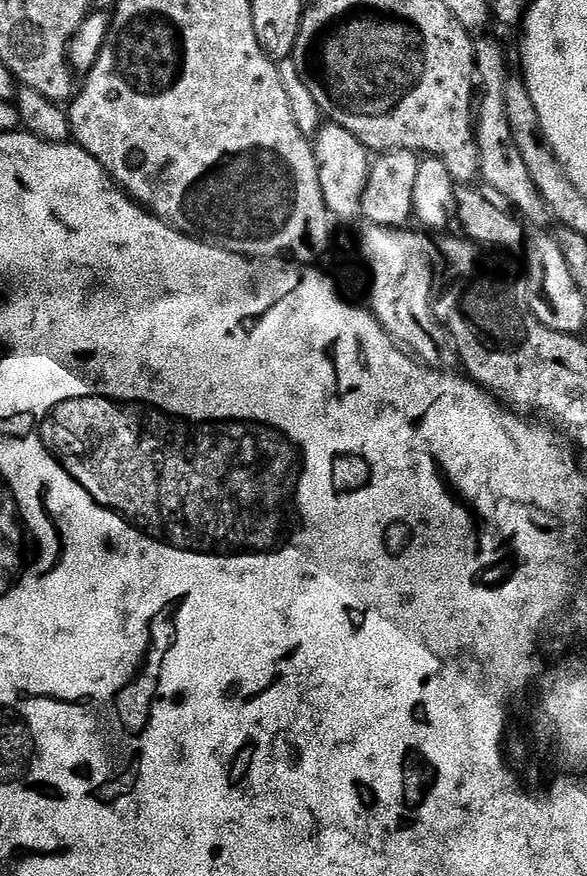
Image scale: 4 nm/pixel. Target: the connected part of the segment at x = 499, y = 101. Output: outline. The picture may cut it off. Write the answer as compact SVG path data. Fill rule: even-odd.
M477 39L475 45L476 86L474 92L478 97L478 103L474 108L474 131L480 159L479 179L485 180L497 192L495 195L501 201L509 200L513 204L511 207L517 213L520 211L528 220L540 220L546 216L544 200L530 179L526 162L522 162L522 154L518 154L518 146L514 146L514 134L510 134L510 122L506 122L504 90L510 69L504 61L504 52L492 40Z

